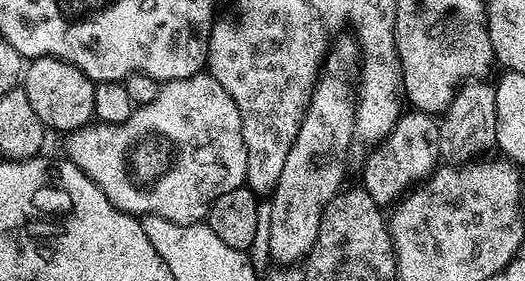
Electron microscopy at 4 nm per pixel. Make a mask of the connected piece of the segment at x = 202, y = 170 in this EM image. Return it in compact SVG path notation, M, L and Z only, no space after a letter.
M208 74L166 80L150 100L134 107L125 121L118 124L90 122L68 133L67 139L68 159L97 183L115 207L132 212L138 218L152 214L171 222L195 224L208 217L209 208L219 194L227 194L227 190L245 184L247 146L243 142L239 106L235 106L231 94L219 86L217 79Z

